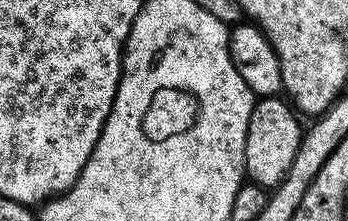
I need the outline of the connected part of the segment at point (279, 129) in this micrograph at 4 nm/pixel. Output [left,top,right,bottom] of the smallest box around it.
[244,97,302,188]

